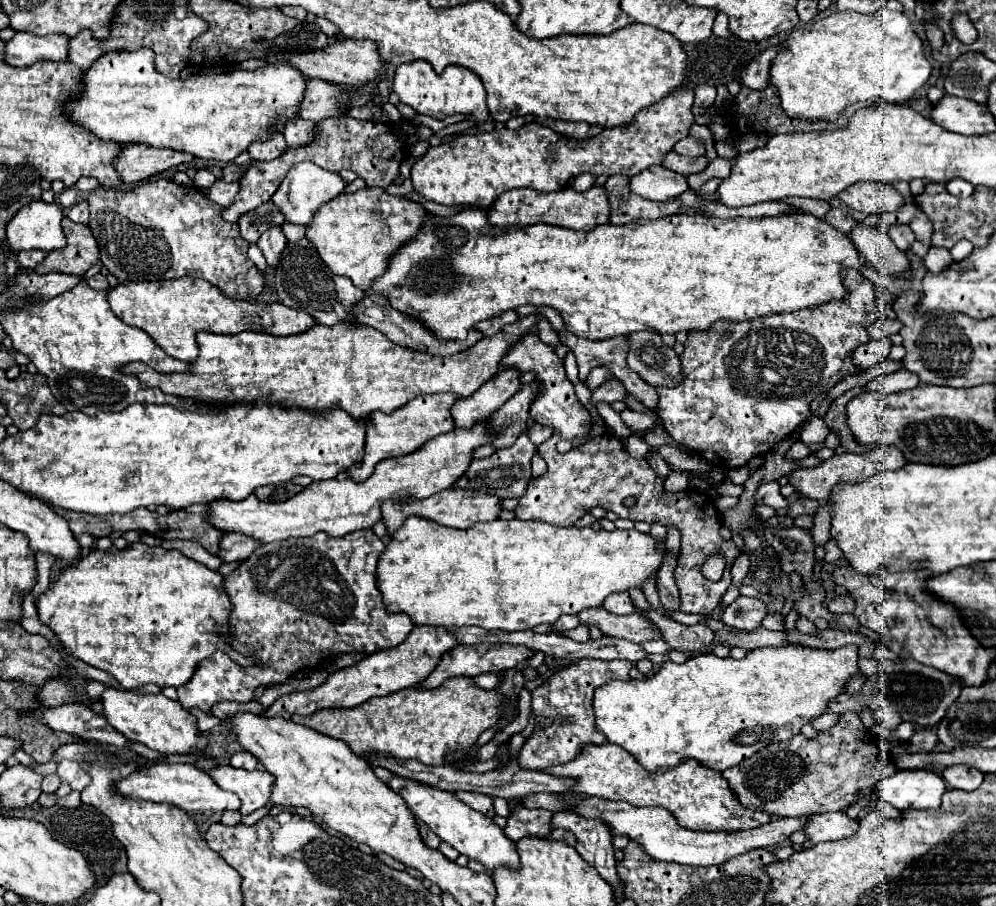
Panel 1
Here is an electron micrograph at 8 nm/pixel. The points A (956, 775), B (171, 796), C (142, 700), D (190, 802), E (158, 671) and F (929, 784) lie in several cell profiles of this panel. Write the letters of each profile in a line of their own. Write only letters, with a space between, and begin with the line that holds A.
A
B D
C
E
F

